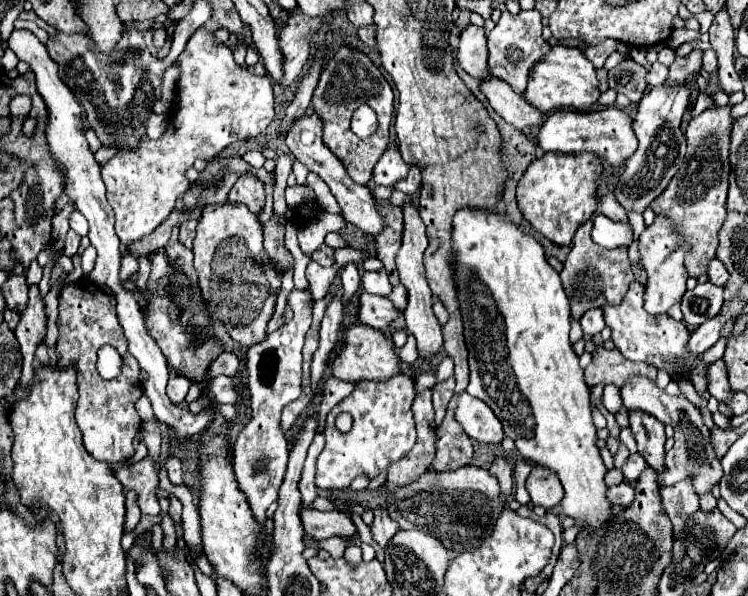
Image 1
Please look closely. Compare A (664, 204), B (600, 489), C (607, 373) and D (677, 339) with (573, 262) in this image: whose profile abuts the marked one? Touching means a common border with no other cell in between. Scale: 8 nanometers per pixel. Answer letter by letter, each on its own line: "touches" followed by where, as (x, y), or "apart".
A: apart
B: touches (565, 295)
C: apart
D: touches (623, 296)

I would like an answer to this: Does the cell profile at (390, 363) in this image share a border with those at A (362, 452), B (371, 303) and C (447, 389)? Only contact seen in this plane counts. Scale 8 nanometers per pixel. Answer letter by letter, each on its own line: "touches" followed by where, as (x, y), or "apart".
A: touches (379, 380)
B: touches (370, 326)
C: apart

